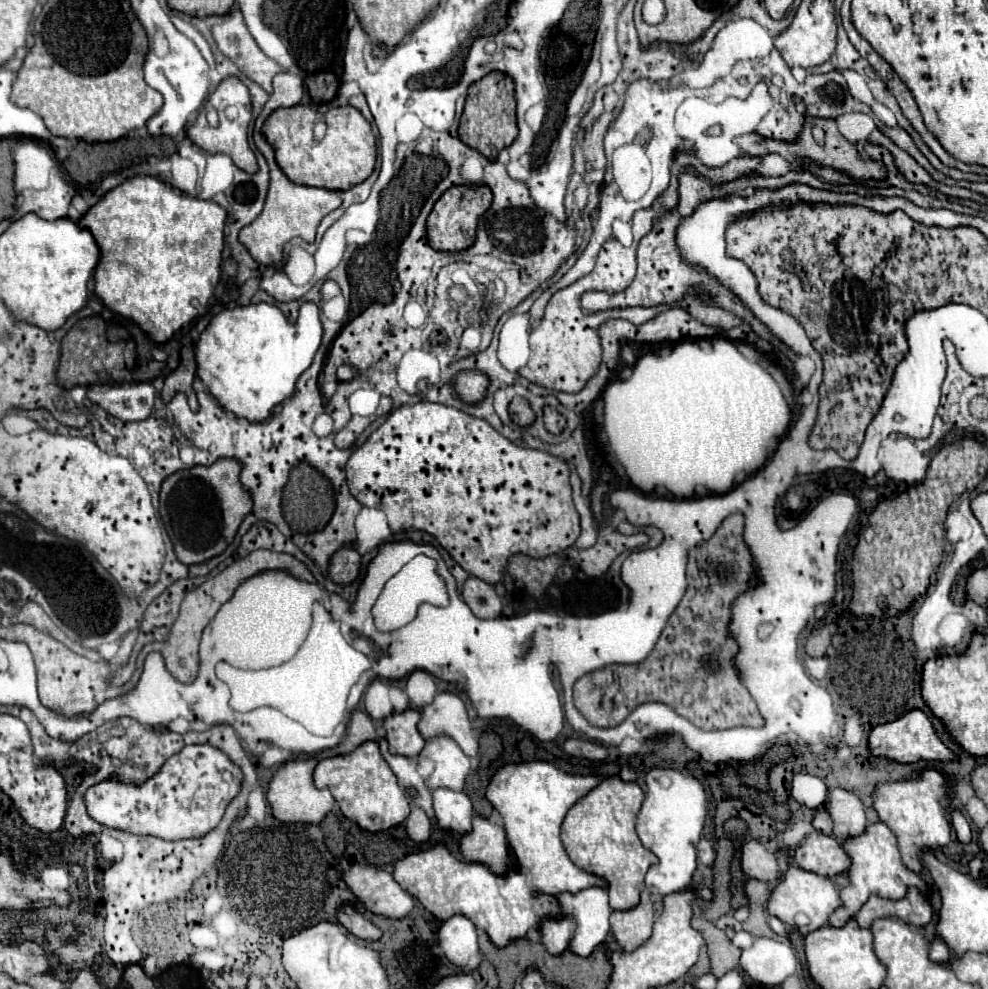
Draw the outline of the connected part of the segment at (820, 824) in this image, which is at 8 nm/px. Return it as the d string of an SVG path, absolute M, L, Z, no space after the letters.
M820 809L820 811L816 813L816 817L814 817L812 823L814 823L814 827L816 827L818 831L822 831L824 835L832 835L832 817L830 817L828 811Z

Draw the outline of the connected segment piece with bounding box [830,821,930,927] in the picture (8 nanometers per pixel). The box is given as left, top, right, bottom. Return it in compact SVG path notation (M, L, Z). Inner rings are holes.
M878 821L874 825L868 825L866 829L868 831L864 831L862 835L854 837L854 839L848 839L842 845L844 851L852 859L852 865L848 869L852 883L848 887L840 889L840 899L844 903L830 917L830 925L832 927L842 927L850 917L854 917L860 911L860 907L868 901L870 895L878 895L878 897L884 897L884 899L902 899L908 893L910 887L918 887L926 897L930 895L926 881L918 873L906 869L906 865L902 863L900 851L898 851L898 843L896 843L896 835L888 829L888 825Z

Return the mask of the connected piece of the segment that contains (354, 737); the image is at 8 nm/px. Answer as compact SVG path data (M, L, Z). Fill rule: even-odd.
M354 711L352 713L352 721L350 721L350 727L348 727L346 735L348 735L348 751L354 751L356 747L360 747L368 739L378 741L372 719L364 711Z

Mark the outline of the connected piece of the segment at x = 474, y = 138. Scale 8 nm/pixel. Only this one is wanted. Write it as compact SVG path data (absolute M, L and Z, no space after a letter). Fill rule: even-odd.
M492 71L480 81L472 83L468 89L464 113L460 117L458 137L468 147L480 151L486 159L496 159L496 155L508 147L518 135L516 127L516 99L514 99L514 83L506 73Z

